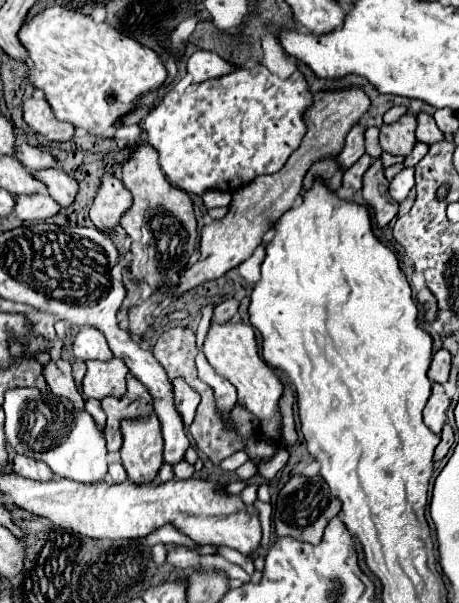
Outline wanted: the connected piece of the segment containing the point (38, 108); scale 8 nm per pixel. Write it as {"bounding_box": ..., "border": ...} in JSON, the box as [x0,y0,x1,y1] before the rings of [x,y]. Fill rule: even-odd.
{"bounding_box":[24,89,74,142],"border":[[[36,89],[32,98],[24,102],[24,120],[26,124],[42,134],[46,140],[52,142],[68,142],[74,136],[74,126],[56,120],[56,116],[50,112],[50,106],[44,100],[44,94]],[[35,95],[37,98],[34,98]],[[40,99],[40,100],[38,100]]]}

